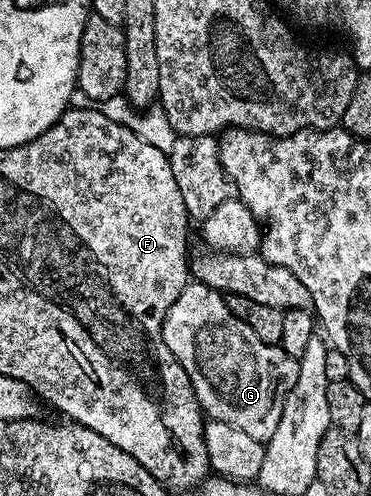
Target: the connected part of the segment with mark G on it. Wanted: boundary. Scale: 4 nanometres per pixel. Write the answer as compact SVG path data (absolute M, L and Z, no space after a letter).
M200 283L186 285L175 303L163 314L161 338L183 371L187 371L197 402L206 418L231 423L231 427L239 427L239 431L251 435L251 439L263 442L275 435L287 390L297 378L297 361L287 356L280 345L263 343L263 339L259 339L259 335L255 335L247 323L243 323L230 311L228 300L218 290Z

